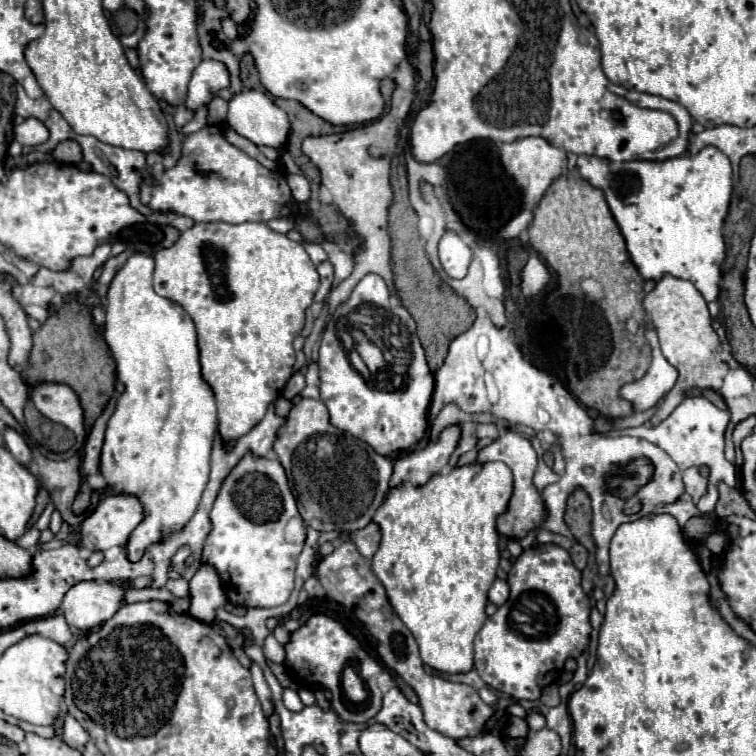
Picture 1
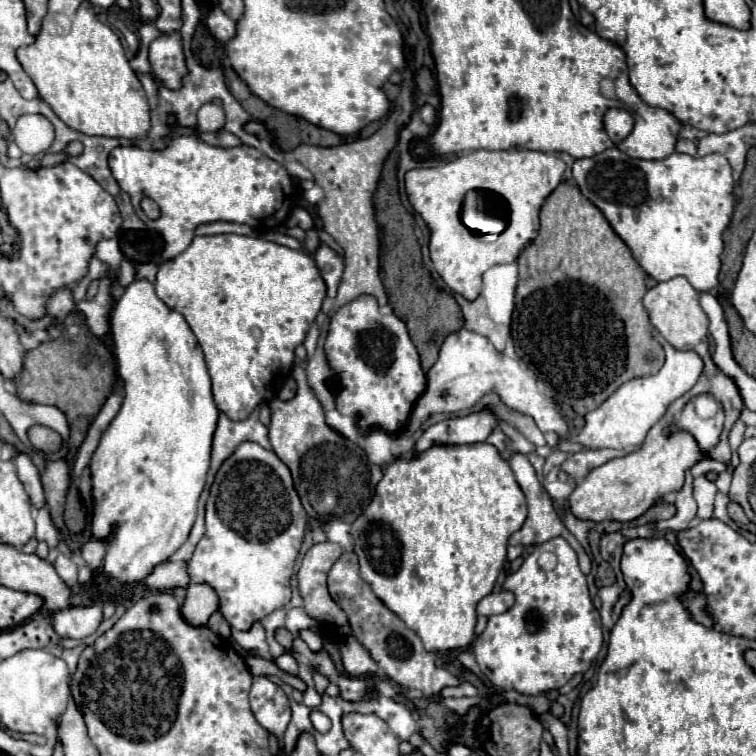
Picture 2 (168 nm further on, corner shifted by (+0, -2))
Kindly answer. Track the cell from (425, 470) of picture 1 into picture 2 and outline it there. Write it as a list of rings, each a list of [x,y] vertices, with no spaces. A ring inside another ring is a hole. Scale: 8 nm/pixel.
[[[490,412],[448,418],[444,422],[430,426],[422,434],[422,438],[416,442],[416,454],[426,452],[432,446],[456,446],[456,444],[482,442],[496,428],[496,424],[498,420]]]

